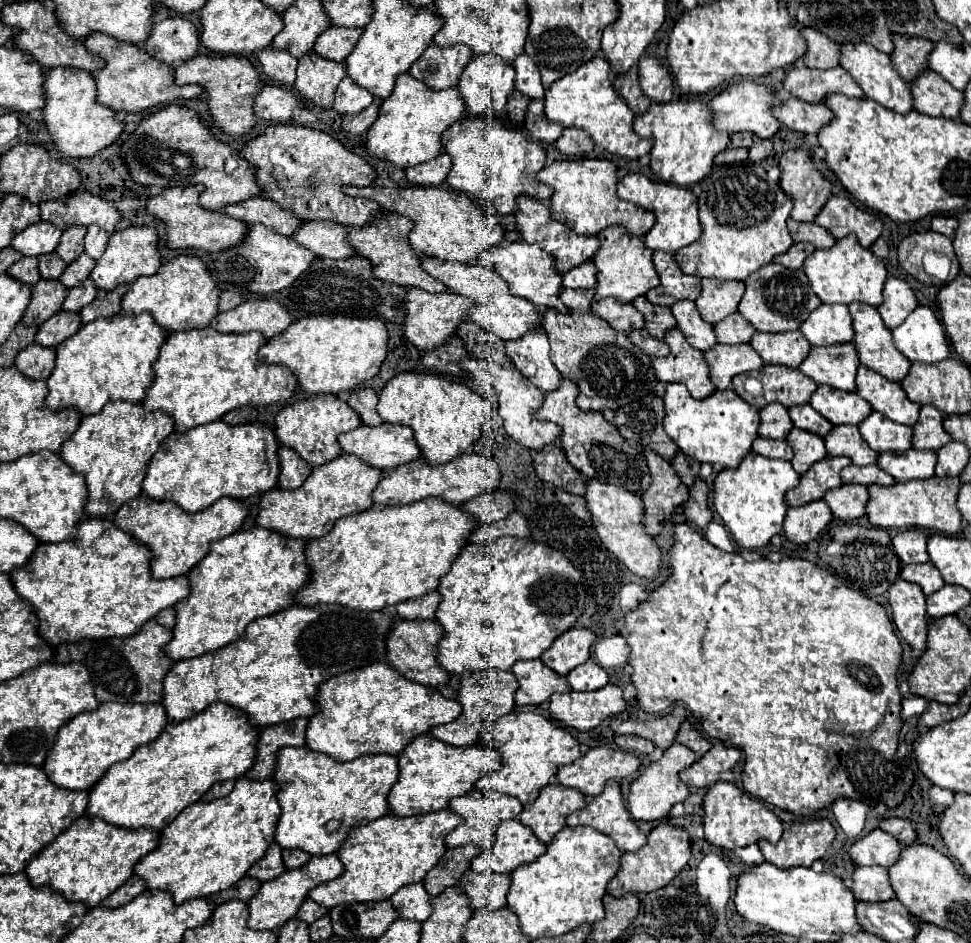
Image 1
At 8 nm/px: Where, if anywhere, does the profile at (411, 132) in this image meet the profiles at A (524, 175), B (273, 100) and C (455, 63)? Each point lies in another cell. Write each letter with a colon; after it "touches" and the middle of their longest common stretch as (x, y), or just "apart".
A: touches (443, 132)
B: apart
C: touches (430, 87)

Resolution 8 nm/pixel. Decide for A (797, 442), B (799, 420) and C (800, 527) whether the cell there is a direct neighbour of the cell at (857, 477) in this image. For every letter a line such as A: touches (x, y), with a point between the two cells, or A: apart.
A: apart
B: apart
C: apart

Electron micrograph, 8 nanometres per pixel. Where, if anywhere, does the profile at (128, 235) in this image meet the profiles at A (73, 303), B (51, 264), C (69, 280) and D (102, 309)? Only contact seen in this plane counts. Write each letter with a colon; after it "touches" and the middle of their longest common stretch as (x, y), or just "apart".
A: touches (94, 284)
B: apart
C: touches (92, 269)
D: touches (115, 288)

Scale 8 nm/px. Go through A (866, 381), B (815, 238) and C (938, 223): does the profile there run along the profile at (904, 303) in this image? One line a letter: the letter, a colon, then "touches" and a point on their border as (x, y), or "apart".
A: apart
B: apart
C: apart

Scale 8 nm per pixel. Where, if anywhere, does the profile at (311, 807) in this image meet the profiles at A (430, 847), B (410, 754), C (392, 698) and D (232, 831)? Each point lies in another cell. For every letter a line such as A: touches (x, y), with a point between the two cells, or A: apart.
A: touches (358, 825)
B: touches (393, 784)
C: touches (347, 760)
D: touches (279, 807)

